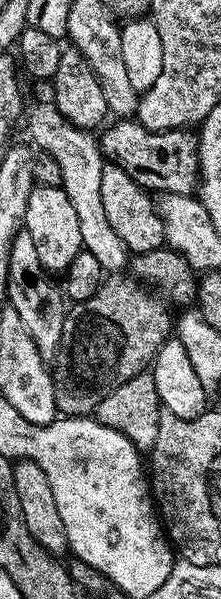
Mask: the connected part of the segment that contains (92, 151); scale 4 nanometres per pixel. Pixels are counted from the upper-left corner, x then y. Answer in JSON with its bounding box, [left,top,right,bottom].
[24,102,128,273]

